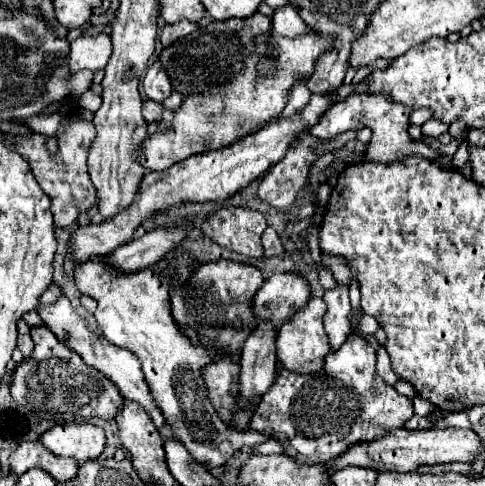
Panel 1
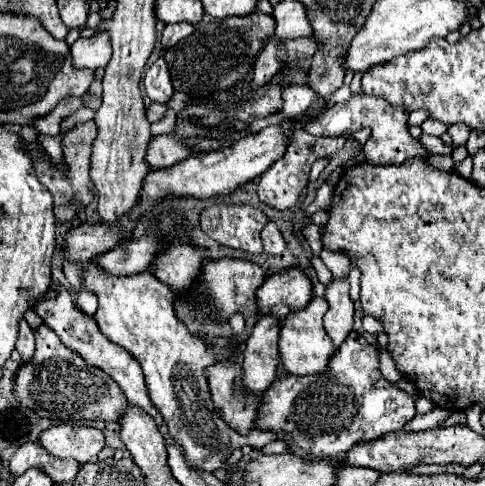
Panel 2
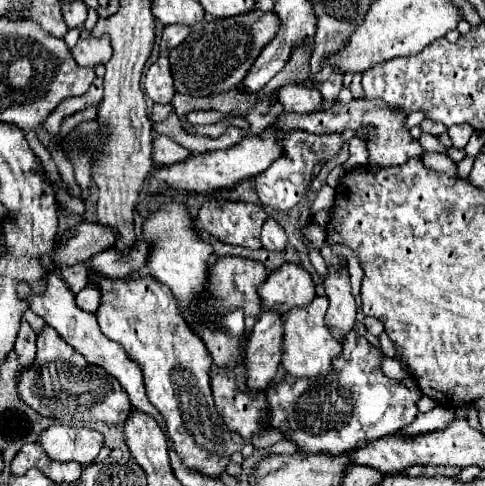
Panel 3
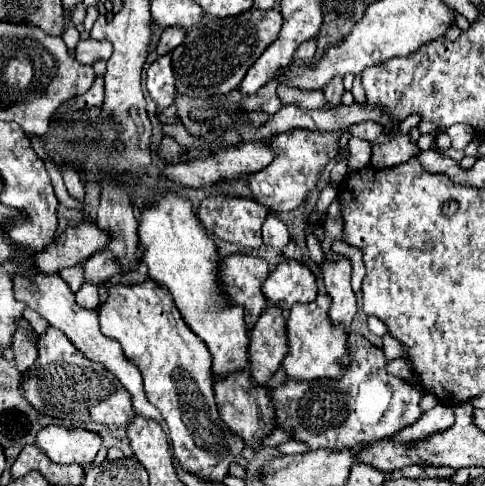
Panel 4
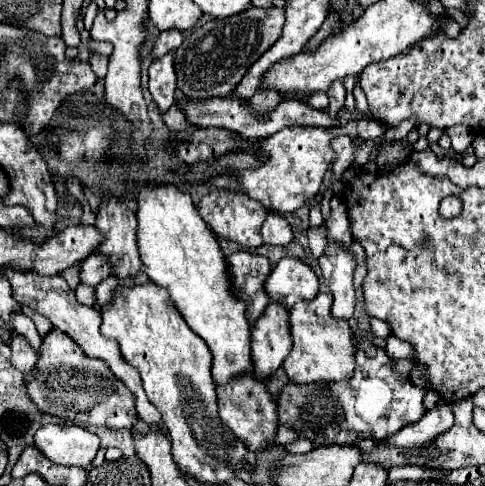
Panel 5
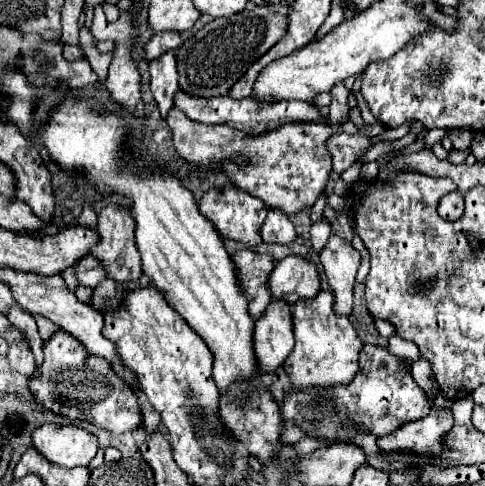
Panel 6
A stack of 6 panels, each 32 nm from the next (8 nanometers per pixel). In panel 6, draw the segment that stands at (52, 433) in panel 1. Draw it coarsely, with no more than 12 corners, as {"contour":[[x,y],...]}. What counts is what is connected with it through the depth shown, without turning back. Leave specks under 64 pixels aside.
{"contour":[[44,424],[32,440],[64,468],[88,466],[98,438],[74,424]]}

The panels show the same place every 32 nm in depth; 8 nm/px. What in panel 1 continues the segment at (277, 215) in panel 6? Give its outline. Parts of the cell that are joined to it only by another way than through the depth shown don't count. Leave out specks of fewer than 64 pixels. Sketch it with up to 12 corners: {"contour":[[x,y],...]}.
{"contour":[[272,226],[262,234],[264,254],[278,256],[284,252],[282,242]]}

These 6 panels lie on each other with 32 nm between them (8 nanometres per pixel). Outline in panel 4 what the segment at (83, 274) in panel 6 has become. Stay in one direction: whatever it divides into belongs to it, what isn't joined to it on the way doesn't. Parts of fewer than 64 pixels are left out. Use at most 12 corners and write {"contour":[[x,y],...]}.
{"contour":[[112,252],[84,262],[86,282],[100,284],[120,274]]}

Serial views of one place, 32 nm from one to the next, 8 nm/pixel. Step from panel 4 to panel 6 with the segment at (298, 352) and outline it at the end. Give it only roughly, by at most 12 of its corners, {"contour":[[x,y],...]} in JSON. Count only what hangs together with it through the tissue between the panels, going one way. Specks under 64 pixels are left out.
{"contour":[[332,292],[292,308],[294,386],[348,384],[362,342]]}

